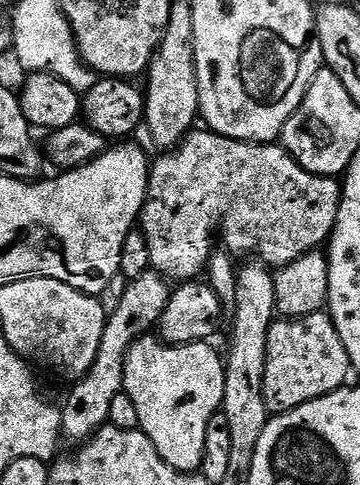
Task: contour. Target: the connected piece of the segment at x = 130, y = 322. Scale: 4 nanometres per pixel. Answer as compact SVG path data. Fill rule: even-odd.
M149 270L133 279L128 286L107 317L94 364L73 385L75 387L61 407L61 431L67 439L69 437L72 440L78 440L77 442L87 441L109 421L112 402L118 394L123 393L125 358L129 349L137 339L153 331L168 306L172 293L171 287L167 279L156 271Z

